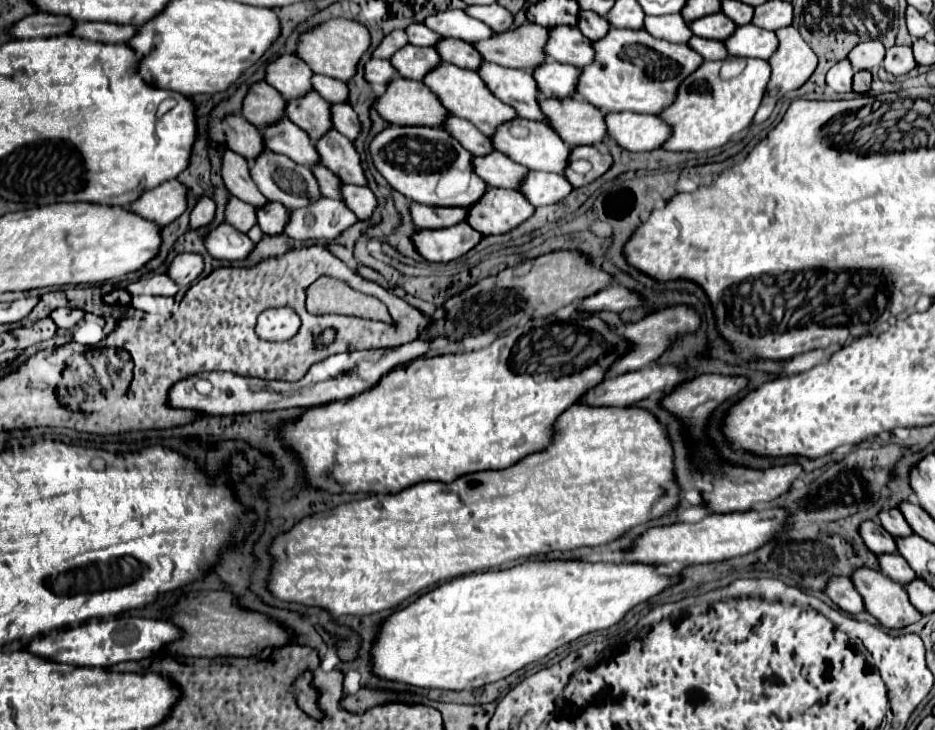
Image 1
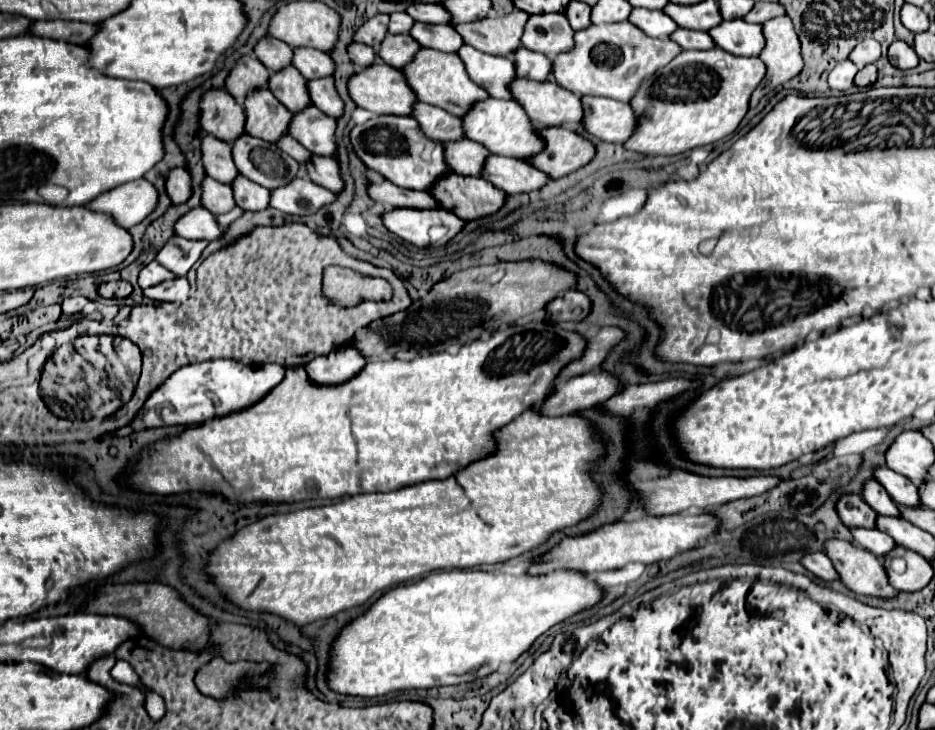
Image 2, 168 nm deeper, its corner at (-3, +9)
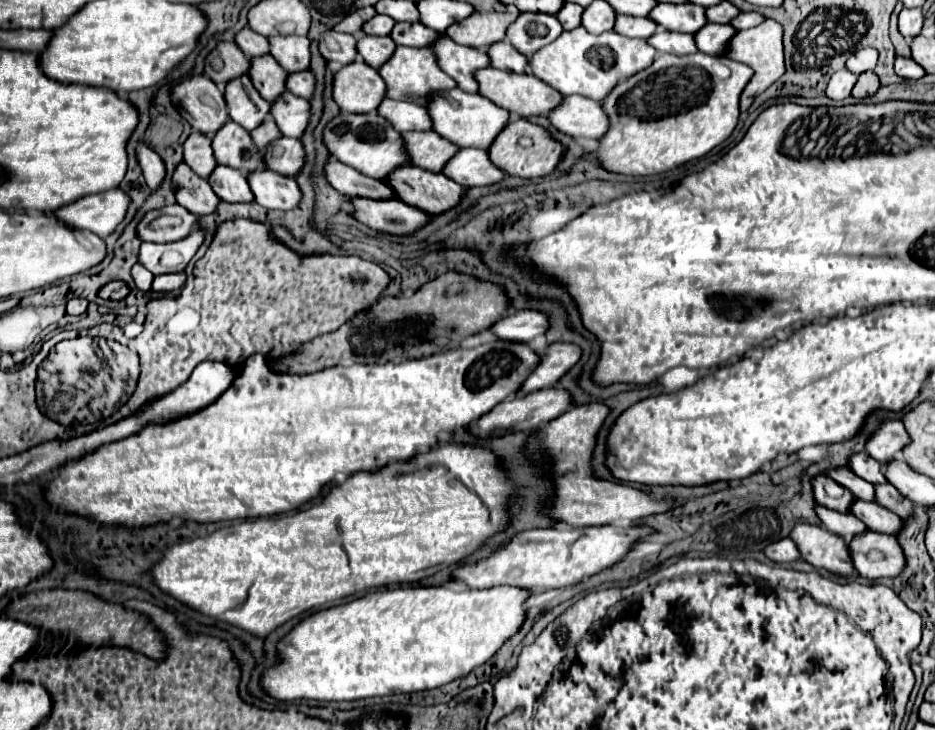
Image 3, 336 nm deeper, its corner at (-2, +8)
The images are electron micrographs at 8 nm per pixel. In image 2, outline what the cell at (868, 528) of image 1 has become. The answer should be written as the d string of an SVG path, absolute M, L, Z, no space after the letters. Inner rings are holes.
M846 494L836 504L842 522L848 528L876 528L876 512L864 502L862 496Z

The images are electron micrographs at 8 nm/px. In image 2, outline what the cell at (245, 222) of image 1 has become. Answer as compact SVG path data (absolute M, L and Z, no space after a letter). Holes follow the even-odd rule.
M206 178L202 186L202 206L206 206L212 214L226 214L236 208L232 186Z

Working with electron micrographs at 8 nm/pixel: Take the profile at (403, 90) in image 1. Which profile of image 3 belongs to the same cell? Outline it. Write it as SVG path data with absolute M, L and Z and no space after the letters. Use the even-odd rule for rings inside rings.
M359 57L351 63L341 67L335 77L333 77L333 101L339 105L339 109L349 111L349 113L375 113L381 99L385 97L385 83L379 77L379 73L365 65Z

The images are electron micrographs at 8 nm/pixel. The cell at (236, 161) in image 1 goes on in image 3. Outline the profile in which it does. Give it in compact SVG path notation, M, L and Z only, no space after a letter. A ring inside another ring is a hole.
M191 131L191 135L183 143L183 161L195 173L199 173L199 177L207 179L211 169L215 169L215 165L217 165L215 157L213 157L213 149L211 149L211 139L203 133Z

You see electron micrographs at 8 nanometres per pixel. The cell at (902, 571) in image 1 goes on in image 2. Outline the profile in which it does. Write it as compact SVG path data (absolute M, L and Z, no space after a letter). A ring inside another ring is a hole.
M852 528L852 534L856 538L856 544L878 556L880 560L886 560L886 556L896 548L896 542L892 536L880 532L880 530L866 530L866 528Z

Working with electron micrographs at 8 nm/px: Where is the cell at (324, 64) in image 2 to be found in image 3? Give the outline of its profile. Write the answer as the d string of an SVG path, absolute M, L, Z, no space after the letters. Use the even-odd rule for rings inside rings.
M299 35L269 37L269 43L271 43L271 55L287 73L309 69L311 53L309 53L307 37L299 37Z

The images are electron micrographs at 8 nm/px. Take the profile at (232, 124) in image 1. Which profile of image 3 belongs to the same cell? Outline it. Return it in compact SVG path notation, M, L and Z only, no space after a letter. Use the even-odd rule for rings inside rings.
M193 75L175 85L171 103L179 105L181 117L205 135L213 135L229 119L223 93L205 75Z

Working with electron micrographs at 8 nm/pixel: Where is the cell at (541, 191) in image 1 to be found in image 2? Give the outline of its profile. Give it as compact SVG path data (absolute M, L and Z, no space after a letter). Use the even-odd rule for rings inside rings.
M490 156L486 160L482 178L490 180L496 188L502 188L506 194L536 192L550 180L546 172L532 168L532 164L528 164L526 160L512 160L506 156Z

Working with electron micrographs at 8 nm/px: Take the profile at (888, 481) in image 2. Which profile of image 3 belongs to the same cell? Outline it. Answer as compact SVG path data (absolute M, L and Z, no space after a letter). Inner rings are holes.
M865 451L853 453L849 457L849 467L855 471L855 475L863 477L869 483L887 483L887 479L883 477L879 461L875 461L873 457L869 457Z

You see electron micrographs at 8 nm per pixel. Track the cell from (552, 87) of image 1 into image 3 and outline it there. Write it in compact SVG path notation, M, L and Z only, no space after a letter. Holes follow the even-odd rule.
M497 41L495 45L489 45L487 49L491 67L503 69L503 71L513 71L513 73L525 73L527 69L527 57L519 55L517 49L509 41ZM517 67L517 69L515 69Z

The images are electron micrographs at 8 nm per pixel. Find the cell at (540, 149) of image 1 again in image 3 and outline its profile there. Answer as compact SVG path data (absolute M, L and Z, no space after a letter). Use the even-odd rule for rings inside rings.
M459 87L449 89L447 93L435 93L431 105L427 105L427 111L431 113L433 131L461 149L463 147L489 149L489 145L501 133L503 125L507 125L509 121L509 111L495 105L487 97L481 97L477 93L465 93Z

